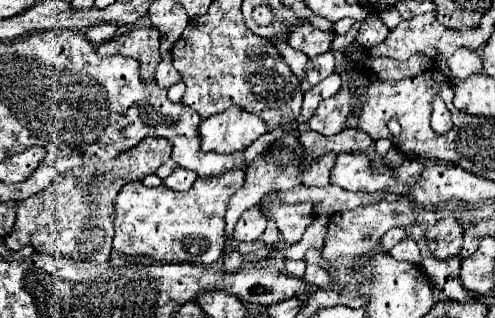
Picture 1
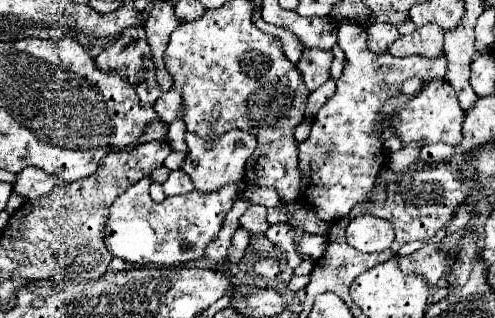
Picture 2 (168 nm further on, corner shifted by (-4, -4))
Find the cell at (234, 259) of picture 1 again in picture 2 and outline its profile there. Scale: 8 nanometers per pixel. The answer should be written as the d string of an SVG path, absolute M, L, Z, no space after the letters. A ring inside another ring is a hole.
M238 228L236 234L232 236L232 244L228 248L228 262L230 264L238 264L242 260L242 256L244 256L248 244L250 244L248 232L244 232L244 228Z

